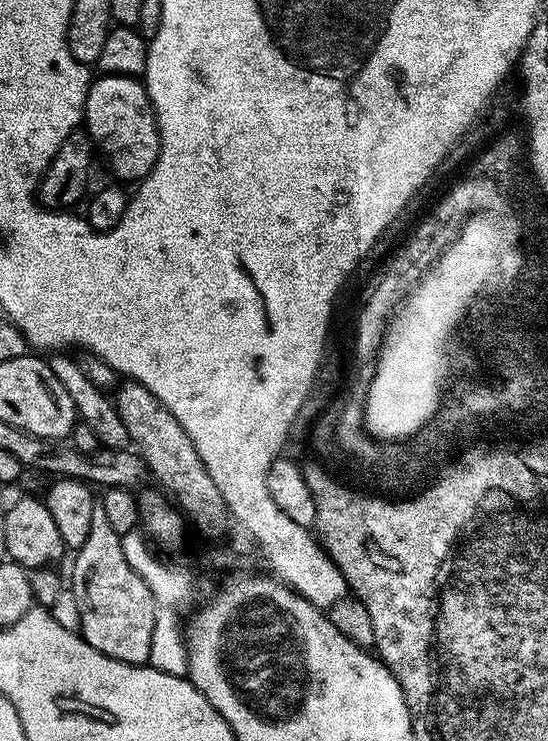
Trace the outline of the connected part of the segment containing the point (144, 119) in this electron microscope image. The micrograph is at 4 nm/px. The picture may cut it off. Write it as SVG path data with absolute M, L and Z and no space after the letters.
M100 74L89 83L86 102L84 103L83 127L92 138L93 145L104 151L108 164L117 181L139 182L145 176L149 176L152 167L158 162L160 153L160 127L156 124L156 112L152 108L152 98L147 87L144 88L141 82L134 76L114 76L111 74Z

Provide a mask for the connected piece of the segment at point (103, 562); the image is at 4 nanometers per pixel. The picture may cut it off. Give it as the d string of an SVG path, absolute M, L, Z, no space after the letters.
M94 503L94 514L90 514L90 534L86 534L86 542L82 542L82 546L75 549L72 560L72 584L70 580L70 590L76 595L76 605L80 611L80 630L79 633L90 646L94 646L94 650L98 650L102 654L106 654L110 658L114 658L118 662L126 662L127 664L147 665L150 661L150 650L152 649L152 639L154 638L154 626L156 625L156 599L152 597L152 591L146 582L142 580L137 572L130 566L130 562L126 562L126 554L122 554L122 542L118 530L114 530L114 525L108 520L106 510L102 510L102 506Z

